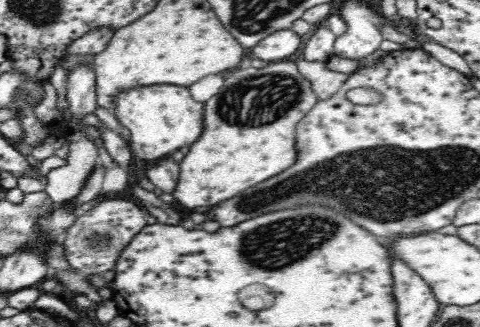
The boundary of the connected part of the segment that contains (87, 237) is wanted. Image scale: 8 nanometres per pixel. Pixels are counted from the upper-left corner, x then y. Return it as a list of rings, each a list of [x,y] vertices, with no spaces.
[[[125,199],[105,200],[82,213],[67,230],[66,239],[62,244],[69,266],[83,276],[94,278],[114,270],[125,247],[147,225],[146,215],[139,203]]]

